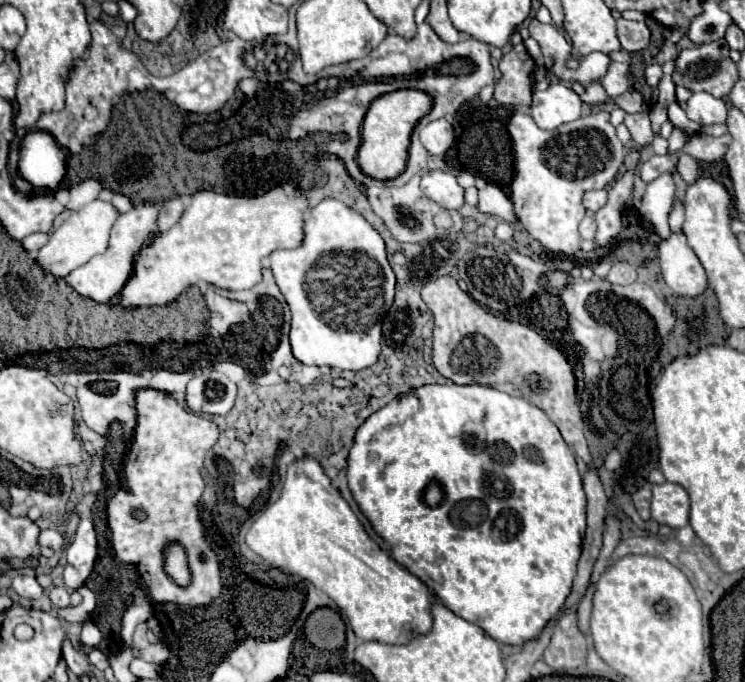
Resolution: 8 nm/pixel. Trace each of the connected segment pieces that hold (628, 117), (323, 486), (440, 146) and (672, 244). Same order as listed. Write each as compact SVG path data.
M625 114L625 126L629 128L637 148L645 148L655 138L655 132L651 128L651 120L647 114Z
M315 456L297 458L287 468L287 478L283 490L275 504L271 504L265 512L261 512L247 536L247 546L263 556L275 568L287 568L295 576L309 580L315 588L323 590L347 616L355 636L359 640L377 640L385 644L403 644L411 640L411 636L427 632L431 628L431 592L429 588L405 570L399 562L395 562L379 544L365 532L363 524L357 520L351 506L345 502L341 492L333 488L329 476L325 474L321 462Z
M435 120L429 122L423 132L421 132L421 144L431 152L431 154L445 154L449 146L453 144L453 126L445 120Z
M671 232L669 238L661 240L661 244L659 244L659 262L661 262L663 278L673 288L675 294L699 296L699 292L703 292L707 288L707 276L703 272L703 266L699 264L699 258L695 256L695 252L689 248L687 238L685 238L683 232Z

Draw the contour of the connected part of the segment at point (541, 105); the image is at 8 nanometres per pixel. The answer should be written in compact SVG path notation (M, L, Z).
M551 84L543 92L533 94L531 116L543 130L555 130L561 124L577 120L583 114L583 102L565 84Z

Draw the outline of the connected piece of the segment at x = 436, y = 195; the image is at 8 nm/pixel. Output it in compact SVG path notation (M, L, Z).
M443 170L425 172L421 178L421 190L427 198L449 210L459 210L465 202L463 188L457 184L457 178Z

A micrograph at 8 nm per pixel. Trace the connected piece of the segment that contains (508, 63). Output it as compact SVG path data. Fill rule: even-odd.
M523 44L513 46L501 60L501 78L495 82L493 98L507 106L529 106L531 104L531 72L533 60L527 56Z

